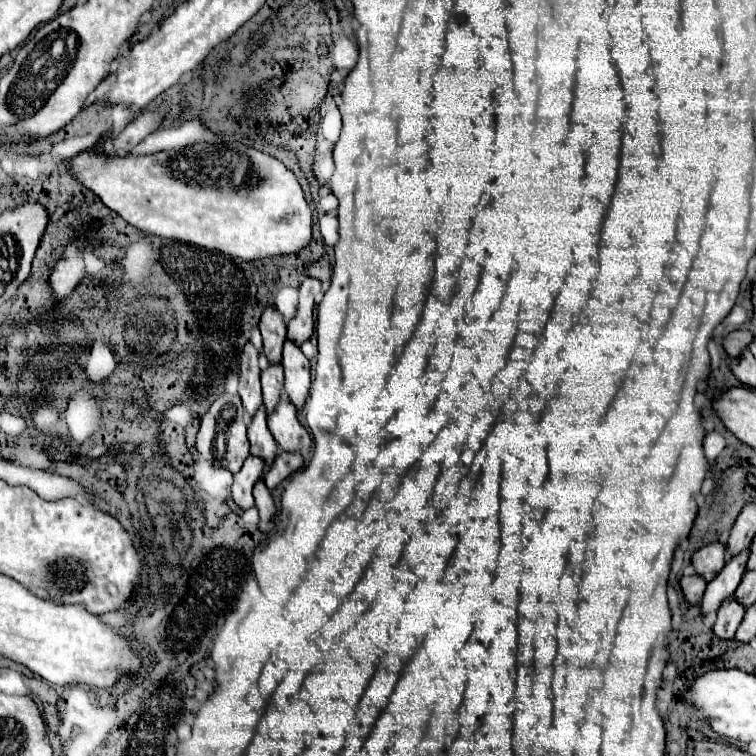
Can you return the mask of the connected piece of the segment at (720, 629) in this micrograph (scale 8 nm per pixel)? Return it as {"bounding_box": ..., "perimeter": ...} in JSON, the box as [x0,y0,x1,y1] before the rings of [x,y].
{"bounding_box":[714,598,744,640],"perimeter":[[[728,598],[726,602],[722,602],[720,610],[718,610],[718,618],[714,624],[714,634],[722,640],[730,640],[734,638],[740,622],[744,616],[744,606],[734,602],[732,598]]]}

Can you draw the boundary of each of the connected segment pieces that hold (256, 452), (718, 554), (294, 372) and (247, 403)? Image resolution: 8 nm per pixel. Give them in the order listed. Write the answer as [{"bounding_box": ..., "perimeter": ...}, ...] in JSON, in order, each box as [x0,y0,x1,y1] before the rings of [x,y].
[{"bounding_box":[248,408,278,466],"perimeter":[[[260,408],[258,414],[248,424],[248,442],[250,442],[250,454],[264,460],[266,466],[270,466],[278,454],[278,444],[274,442],[268,424],[266,424],[266,412]]]},{"bounding_box":[692,542,726,582],"perimeter":[[[722,542],[706,544],[692,554],[694,572],[706,582],[716,578],[716,574],[724,568],[724,564],[726,564],[726,546]]]},{"bounding_box":[282,340,310,412],"perimeter":[[[286,340],[284,352],[282,352],[282,366],[284,366],[284,388],[288,394],[288,400],[294,404],[296,412],[300,412],[306,404],[308,388],[310,388],[310,362],[302,354],[298,346]]]},{"bounding_box":[238,342,262,416],"perimeter":[[[248,342],[242,350],[240,362],[240,386],[238,394],[242,404],[250,416],[262,406],[262,390],[260,390],[260,368],[258,368],[258,350]]]}]

